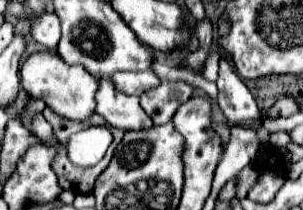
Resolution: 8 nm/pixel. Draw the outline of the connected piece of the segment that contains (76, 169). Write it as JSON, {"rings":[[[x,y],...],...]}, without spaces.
{"rings":[[[112,128],[112,134],[114,134],[114,142],[110,144],[108,152],[106,152],[106,160],[100,160],[98,166],[92,166],[92,168],[82,168],[82,166],[76,166],[68,160],[66,154],[56,154],[56,160],[52,162],[54,166],[54,172],[58,176],[58,182],[64,190],[74,190],[74,192],[90,192],[96,178],[106,170],[106,166],[110,164],[112,160],[112,154],[118,146],[118,142],[122,140],[124,136],[124,130],[120,128]]]}

